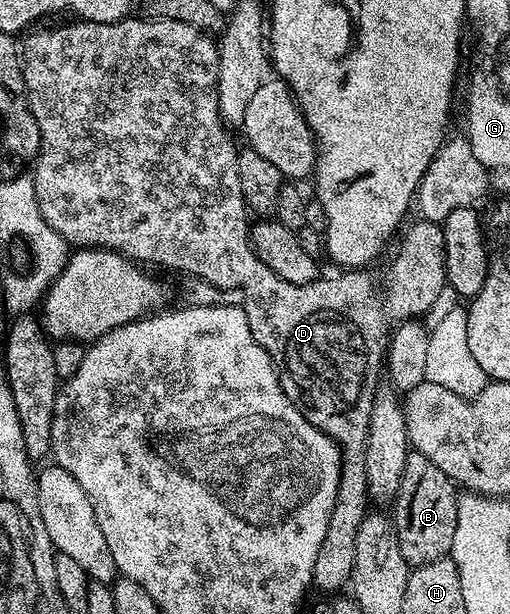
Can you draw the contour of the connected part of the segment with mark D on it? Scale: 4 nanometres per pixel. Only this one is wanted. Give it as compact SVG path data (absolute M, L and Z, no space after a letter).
M129 17L119 19L116 23L90 23L87 21L72 21L65 27L52 27L49 31L33 30L25 43L22 43L22 66L24 80L28 90L28 109L40 130L40 156L34 161L34 178L36 180L36 196L38 209L42 209L42 217L50 229L54 229L69 245L76 249L98 247L116 251L126 255L133 261L144 265L157 263L160 267L169 267L172 271L185 271L188 275L196 275L197 280L209 283L215 287L237 287L244 294L243 308L250 321L250 333L254 333L254 341L266 349L272 358L280 376L280 384L286 397L301 408L311 412L312 424L320 431L325 431L336 442L344 456L340 464L340 484L338 497L334 505L334 513L330 517L330 525L326 531L326 541L318 551L318 561L314 561L314 583L318 588L328 593L340 593L352 581L354 569L354 549L358 541L358 529L362 525L366 512L369 510L370 496L366 481L366 465L364 464L364 446L368 440L370 413L374 405L376 387L382 381L382 368L386 363L386 337L391 336L397 323L405 323L407 319L420 319L440 299L440 294L446 291L448 274L446 273L446 253L444 252L444 228L441 224L432 223L428 219L417 218L416 224L404 235L388 272L384 275L380 287L368 269L348 269L336 273L333 279L321 277L307 287L290 285L290 281L282 281L274 269L270 269L261 261L252 248L252 232L250 230L250 212L248 203L242 193L242 181L238 181L238 147L232 144L229 128L220 117L218 109L218 65L220 64L220 48L217 40L209 32L194 29L194 25L186 25L182 21L166 21L165 19L149 19L147 17Z

